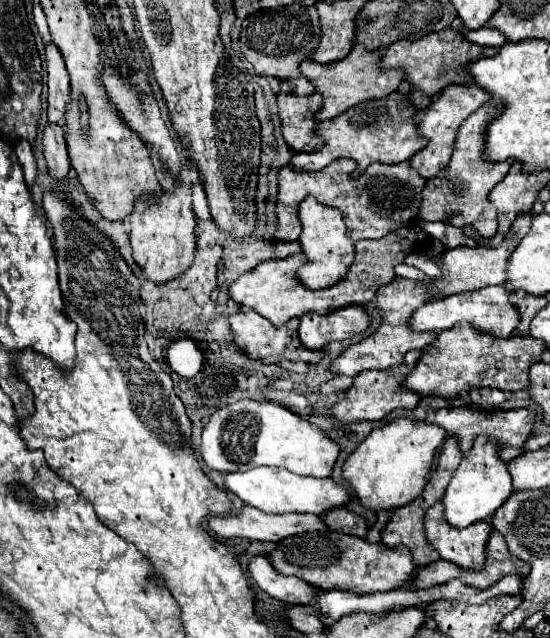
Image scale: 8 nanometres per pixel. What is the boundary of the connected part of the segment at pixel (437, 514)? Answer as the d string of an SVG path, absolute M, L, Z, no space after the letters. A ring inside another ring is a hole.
M437 502L425 514L427 542L447 562L453 562L465 570L483 570L485 544L491 532L491 524L481 520L467 528L453 528L443 520L443 504Z

